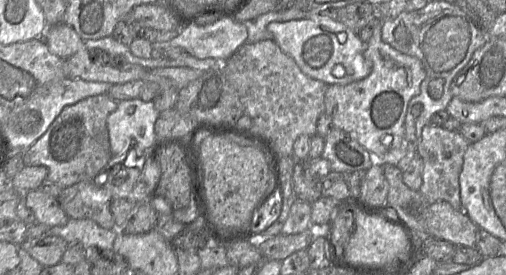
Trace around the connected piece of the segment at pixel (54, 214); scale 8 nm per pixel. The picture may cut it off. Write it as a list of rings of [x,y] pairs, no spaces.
[[[41,188],[24,194],[24,201],[26,206],[35,214],[36,222],[47,227],[64,225],[69,220],[57,198],[46,194]]]

